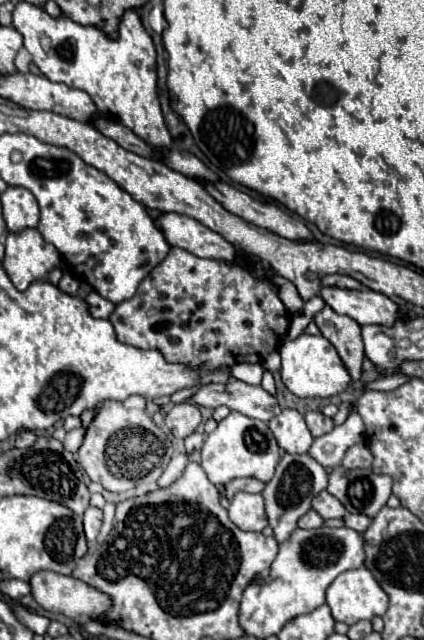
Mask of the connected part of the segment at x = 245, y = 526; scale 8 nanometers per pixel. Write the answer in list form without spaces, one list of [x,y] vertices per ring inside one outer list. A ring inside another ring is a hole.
[[[236,493],[230,503],[228,515],[230,515],[230,521],[242,531],[262,531],[268,525],[262,495]]]

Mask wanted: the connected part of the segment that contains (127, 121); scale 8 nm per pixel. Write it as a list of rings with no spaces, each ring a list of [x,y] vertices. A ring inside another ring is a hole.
[[[20,1],[14,9],[12,15],[12,23],[14,29],[18,29],[18,33],[22,33],[24,37],[24,47],[34,55],[34,63],[38,65],[38,69],[42,71],[42,75],[46,75],[50,81],[54,83],[64,83],[72,89],[80,89],[86,91],[94,105],[98,105],[98,111],[102,115],[110,115],[114,119],[118,119],[118,123],[126,125],[134,135],[142,137],[142,141],[150,141],[150,145],[154,145],[154,149],[158,149],[158,145],[162,145],[162,149],[172,149],[172,137],[170,131],[164,123],[162,117],[162,109],[160,109],[160,101],[158,101],[158,87],[156,87],[156,49],[152,43],[152,37],[144,31],[142,21],[138,17],[136,11],[126,11],[122,21],[120,21],[120,37],[116,41],[108,39],[100,29],[96,27],[82,27],[66,17],[54,19],[50,17],[44,9],[34,7],[28,1]],[[46,35],[50,39],[50,51],[44,51],[40,45],[40,37]]]

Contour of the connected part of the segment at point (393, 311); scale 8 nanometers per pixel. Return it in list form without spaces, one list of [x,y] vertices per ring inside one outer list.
[[[324,287],[322,299],[336,313],[352,317],[360,327],[362,325],[394,325],[402,315],[400,307],[390,301],[384,293],[372,291],[368,287],[362,289],[340,289],[340,287]]]

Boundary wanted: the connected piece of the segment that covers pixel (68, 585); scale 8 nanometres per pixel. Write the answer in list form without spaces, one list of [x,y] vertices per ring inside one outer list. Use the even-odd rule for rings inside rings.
[[[38,571],[30,579],[30,587],[32,587],[34,601],[40,607],[44,607],[48,613],[66,615],[68,619],[72,619],[76,623],[86,623],[86,621],[98,619],[110,607],[110,599],[104,593],[100,593],[100,591],[92,589],[90,585],[86,585],[74,577],[68,577],[68,575],[60,575],[60,573],[52,573],[52,571]]]

